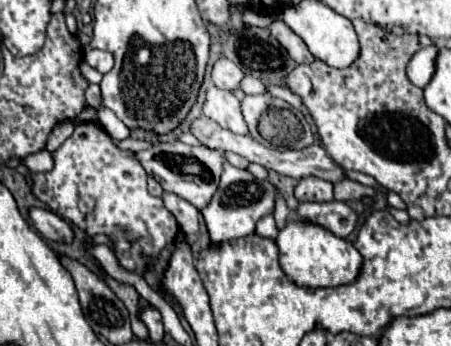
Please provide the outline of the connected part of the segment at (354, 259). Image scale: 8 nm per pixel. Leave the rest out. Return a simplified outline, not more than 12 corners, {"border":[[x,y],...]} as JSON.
{"border":[[308,220],[280,230],[280,266],[300,286],[350,284],[362,256]]}

